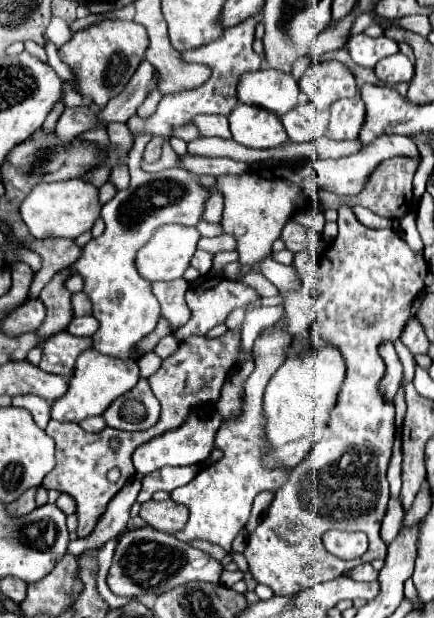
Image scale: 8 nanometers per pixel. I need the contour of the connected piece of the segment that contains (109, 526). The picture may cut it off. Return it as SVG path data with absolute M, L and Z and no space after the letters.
M133 476L117 496L111 498L111 502L107 504L107 510L105 514L99 518L97 526L95 526L95 536L91 538L77 538L73 542L69 542L67 546L67 554L81 554L97 544L105 544L107 540L111 540L113 536L117 536L125 526L127 526L127 520L129 520L129 508L131 504L135 502L137 494L141 490L141 476Z

